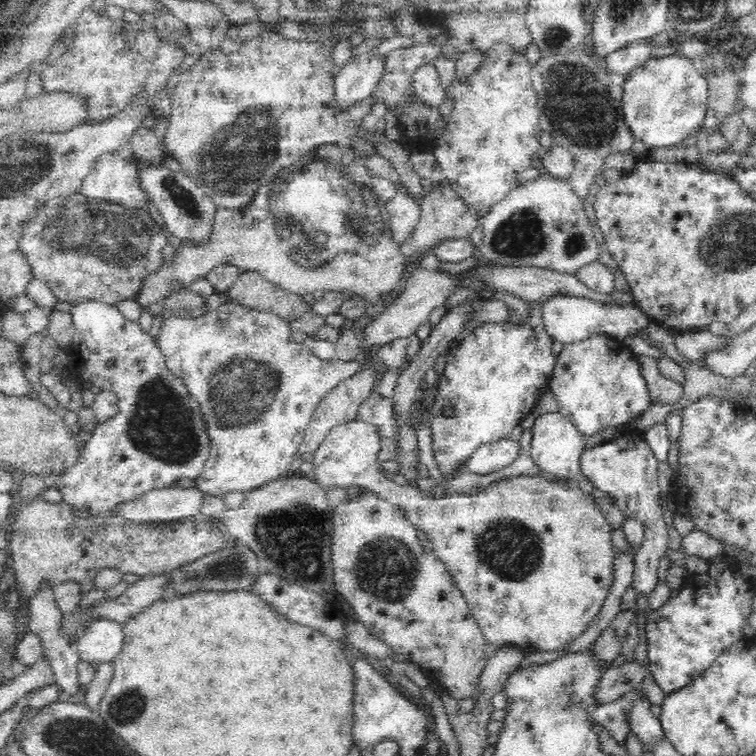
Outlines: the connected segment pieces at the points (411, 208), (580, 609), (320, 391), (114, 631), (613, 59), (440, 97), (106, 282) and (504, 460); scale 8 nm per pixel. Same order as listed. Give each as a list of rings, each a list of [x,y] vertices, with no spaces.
[[[398,193],[388,202],[385,208],[389,213],[388,226],[391,227],[393,240],[402,244],[408,241],[414,234],[421,217],[419,198]]]
[[[350,422],[332,428],[322,445],[313,453],[314,464],[313,472],[310,474],[312,480],[320,488],[350,488],[350,486],[359,486],[388,502],[394,503],[400,507],[408,519],[418,530],[423,530],[432,546],[433,554],[442,562],[454,579],[455,585],[467,600],[471,615],[474,617],[484,638],[490,645],[497,648],[506,645],[516,647],[530,648],[532,652],[554,652],[568,647],[574,639],[577,639],[591,624],[592,620],[605,606],[605,600],[608,599],[612,584],[615,579],[614,562],[618,558],[618,548],[612,544],[612,528],[601,509],[596,505],[596,498],[593,494],[588,494],[580,490],[579,486],[572,480],[554,480],[550,482],[546,475],[538,474],[536,476],[517,476],[518,478],[504,478],[500,482],[490,484],[474,495],[453,495],[444,498],[426,497],[421,493],[417,486],[407,486],[400,481],[395,481],[381,471],[381,464],[378,462],[378,455],[381,450],[381,441],[378,430],[372,424],[364,422]]]
[[[214,292],[207,298],[205,306],[207,306],[206,313],[196,318],[165,317],[156,337],[158,337],[158,348],[165,356],[167,367],[180,380],[184,381],[184,384],[188,387],[188,392],[201,404],[202,415],[206,417],[208,433],[210,434],[210,440],[212,440],[212,444],[210,444],[210,460],[206,461],[205,470],[196,479],[196,487],[205,495],[221,498],[228,492],[247,493],[268,482],[292,475],[292,462],[298,456],[298,450],[300,450],[302,442],[304,442],[305,432],[316,407],[328,392],[333,391],[343,380],[354,376],[360,370],[362,361],[357,358],[351,361],[341,361],[338,358],[328,360],[318,358],[305,342],[298,343],[293,341],[290,337],[292,331],[288,320],[274,313],[263,313],[256,309],[245,307],[240,303],[230,302],[226,298],[226,294]]]
[[[98,619],[77,640],[76,651],[80,660],[98,666],[110,663],[118,656],[124,644],[122,623],[116,620]]]
[[[642,38],[612,52],[606,56],[603,63],[610,74],[619,73],[628,76],[639,66],[649,62],[654,46],[655,43],[651,38]]]
[[[428,63],[420,66],[413,74],[414,94],[425,104],[440,106],[447,97],[445,89],[442,87],[440,75],[435,63]]]
[[[81,192],[48,201],[25,228],[24,238],[20,240],[35,278],[43,280],[60,301],[72,305],[90,302],[115,305],[122,300],[134,299],[143,280],[165,265],[163,248],[168,243],[164,228],[150,216],[146,206],[128,208],[124,204],[91,199]]]
[[[509,439],[483,445],[465,465],[466,470],[476,474],[492,474],[516,462],[522,454],[522,444]]]

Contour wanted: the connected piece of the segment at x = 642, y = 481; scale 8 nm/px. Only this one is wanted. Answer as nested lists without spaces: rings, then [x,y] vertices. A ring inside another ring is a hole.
[[[634,440],[628,448],[620,448],[618,444],[601,444],[586,450],[582,454],[581,472],[588,477],[594,487],[612,496],[613,503],[622,511],[625,518],[639,518],[645,524],[645,535],[641,547],[634,555],[636,569],[632,587],[642,596],[649,596],[656,590],[661,581],[657,575],[660,560],[668,552],[668,527],[665,512],[662,510],[660,488],[658,484],[658,457],[650,449],[648,440]]]

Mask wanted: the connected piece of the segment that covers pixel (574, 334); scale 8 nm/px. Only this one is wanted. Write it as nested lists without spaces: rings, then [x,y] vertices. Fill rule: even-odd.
[[[554,295],[542,303],[544,304],[542,316],[545,329],[551,339],[554,342],[560,342],[562,346],[582,342],[594,335],[608,335],[623,341],[638,330],[646,328],[652,321],[640,307],[634,304],[608,305],[584,297],[566,295]]]

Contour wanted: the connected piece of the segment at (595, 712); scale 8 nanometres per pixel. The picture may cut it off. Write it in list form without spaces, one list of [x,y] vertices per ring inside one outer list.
[[[637,690],[627,692],[621,696],[619,700],[612,703],[602,705],[594,704],[586,709],[588,717],[593,724],[602,724],[606,728],[608,734],[620,744],[626,744],[626,736],[628,736],[628,726],[626,722],[626,712],[630,710],[632,702],[636,700]]]

